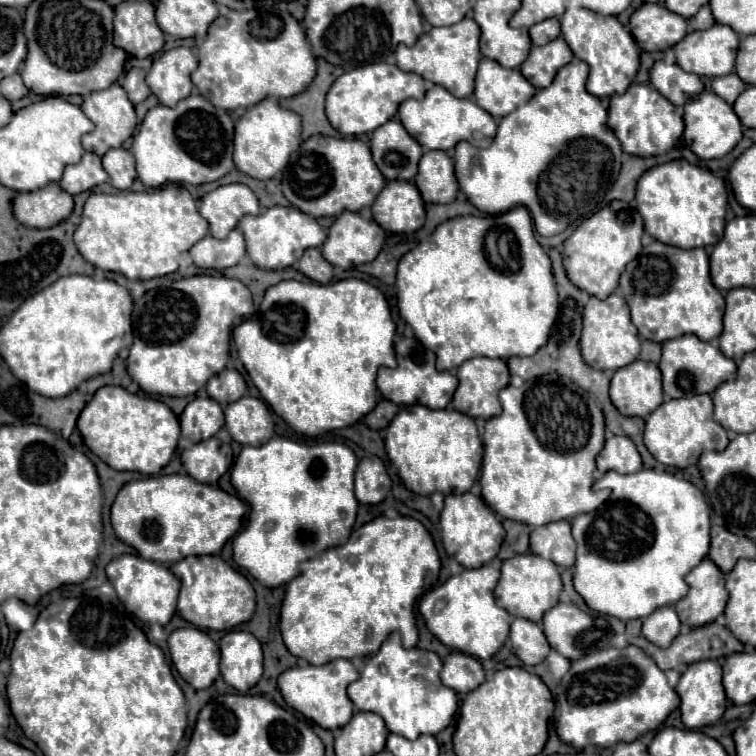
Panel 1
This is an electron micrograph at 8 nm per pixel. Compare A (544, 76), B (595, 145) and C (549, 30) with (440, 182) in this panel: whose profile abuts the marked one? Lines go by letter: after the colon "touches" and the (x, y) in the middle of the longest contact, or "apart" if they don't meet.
A: apart
B: touches (453, 173)
C: apart

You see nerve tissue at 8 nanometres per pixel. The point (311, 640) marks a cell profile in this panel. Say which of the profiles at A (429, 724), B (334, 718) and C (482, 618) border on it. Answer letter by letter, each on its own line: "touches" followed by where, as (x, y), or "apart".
A: touches (400, 643)
B: touches (328, 662)
C: touches (427, 591)

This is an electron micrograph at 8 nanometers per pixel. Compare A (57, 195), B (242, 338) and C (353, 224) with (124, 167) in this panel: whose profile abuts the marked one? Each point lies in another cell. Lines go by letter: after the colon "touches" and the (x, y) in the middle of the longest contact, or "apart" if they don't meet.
A: apart
B: apart
C: apart

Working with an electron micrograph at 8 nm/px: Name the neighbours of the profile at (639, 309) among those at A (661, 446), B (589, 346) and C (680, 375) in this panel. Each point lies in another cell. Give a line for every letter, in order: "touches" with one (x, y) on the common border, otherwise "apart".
A: apart
B: touches (630, 314)
C: touches (688, 333)

